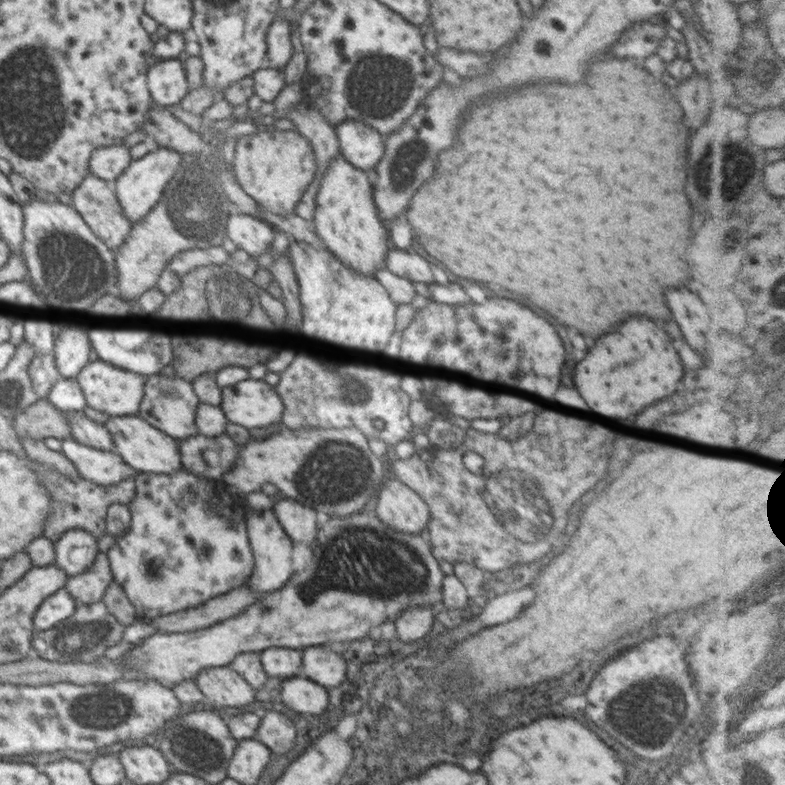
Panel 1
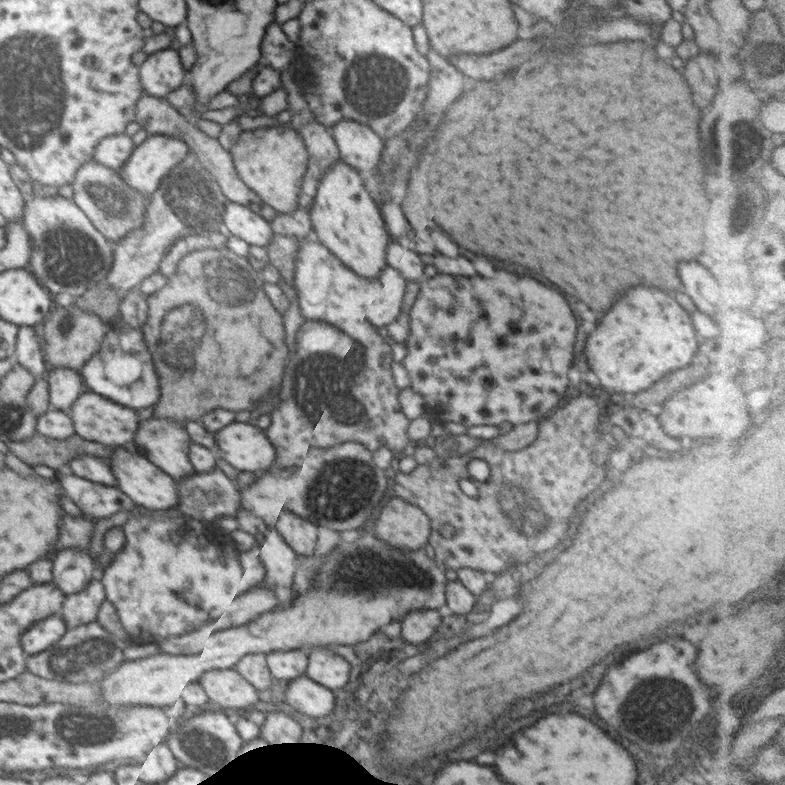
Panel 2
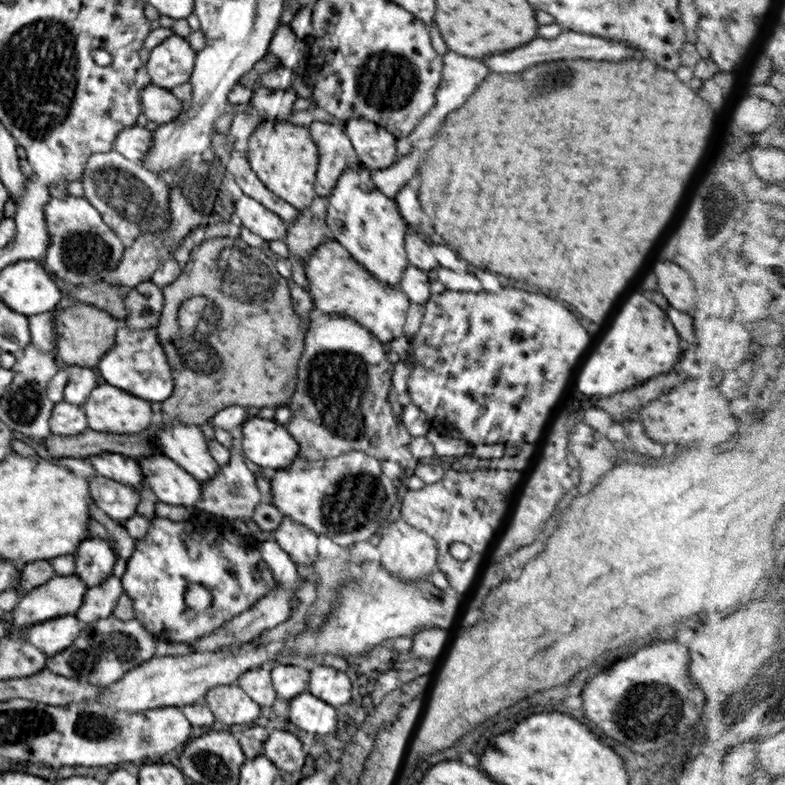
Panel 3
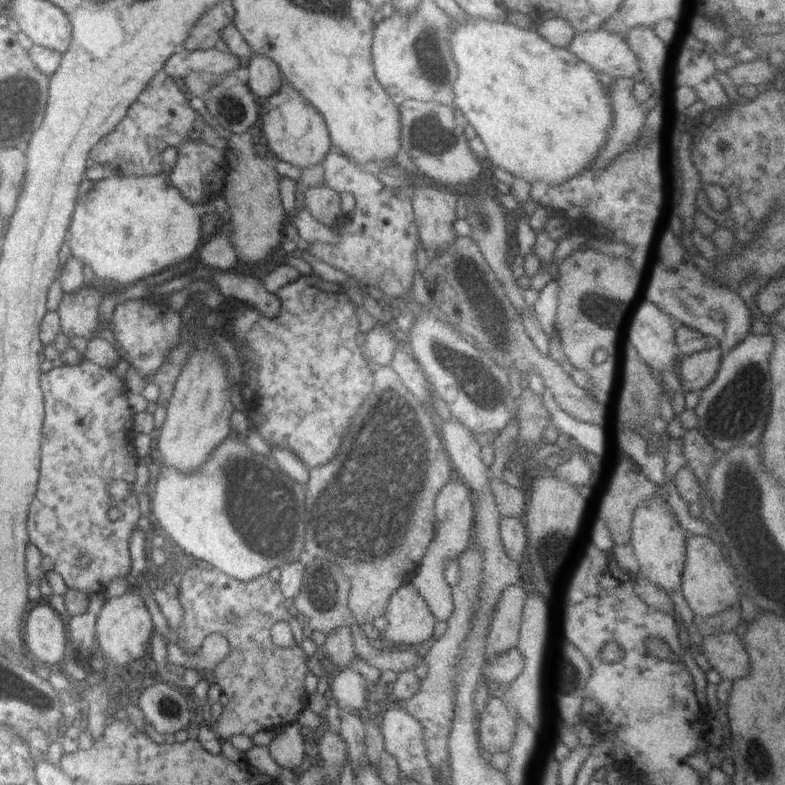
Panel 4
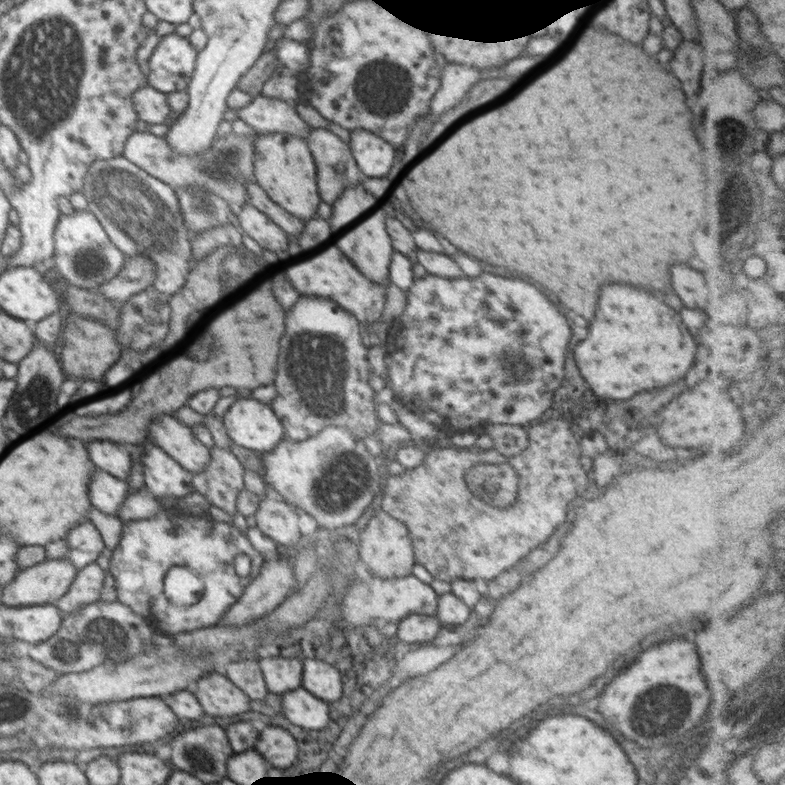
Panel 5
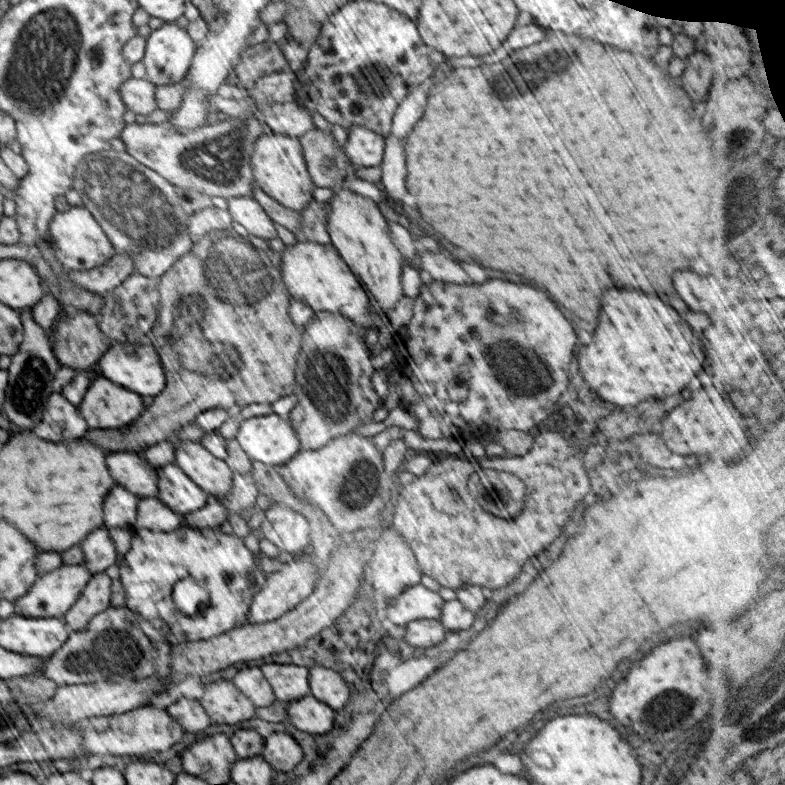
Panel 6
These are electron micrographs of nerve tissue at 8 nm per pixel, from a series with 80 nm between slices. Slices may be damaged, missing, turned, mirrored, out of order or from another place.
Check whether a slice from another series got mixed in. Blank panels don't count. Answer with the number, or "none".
4

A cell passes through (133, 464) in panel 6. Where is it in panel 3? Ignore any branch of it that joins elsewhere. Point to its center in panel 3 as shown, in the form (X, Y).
(118, 467)

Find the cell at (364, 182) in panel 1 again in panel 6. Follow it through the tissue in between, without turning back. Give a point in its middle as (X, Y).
(358, 231)

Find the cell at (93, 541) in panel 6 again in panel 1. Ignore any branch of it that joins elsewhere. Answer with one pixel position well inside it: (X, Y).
(76, 552)

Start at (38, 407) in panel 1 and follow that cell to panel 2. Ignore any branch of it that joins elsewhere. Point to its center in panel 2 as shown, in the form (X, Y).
(37, 450)

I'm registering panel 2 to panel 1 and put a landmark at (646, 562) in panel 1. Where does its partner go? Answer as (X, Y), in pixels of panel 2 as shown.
(649, 567)

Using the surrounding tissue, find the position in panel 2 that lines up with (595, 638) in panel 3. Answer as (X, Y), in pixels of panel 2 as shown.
(612, 634)

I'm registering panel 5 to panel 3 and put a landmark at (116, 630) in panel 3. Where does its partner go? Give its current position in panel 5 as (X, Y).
(98, 615)

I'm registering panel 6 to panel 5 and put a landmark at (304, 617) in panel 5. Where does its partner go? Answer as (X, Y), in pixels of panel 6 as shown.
(309, 624)

